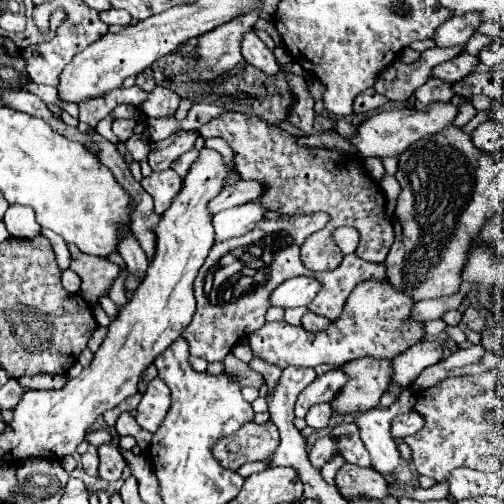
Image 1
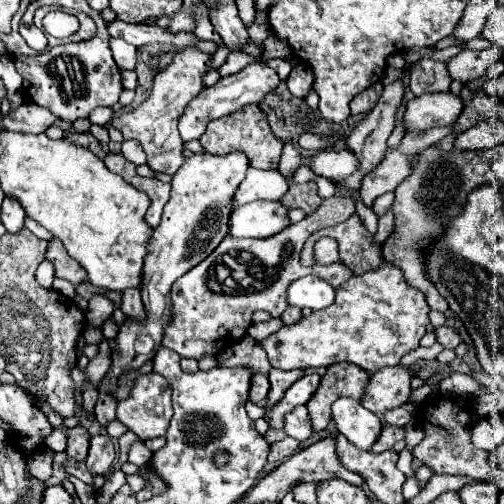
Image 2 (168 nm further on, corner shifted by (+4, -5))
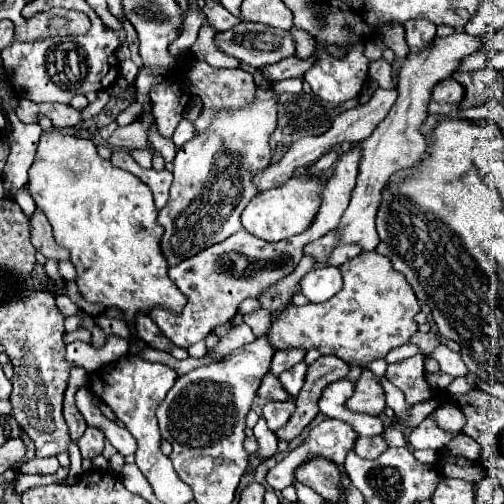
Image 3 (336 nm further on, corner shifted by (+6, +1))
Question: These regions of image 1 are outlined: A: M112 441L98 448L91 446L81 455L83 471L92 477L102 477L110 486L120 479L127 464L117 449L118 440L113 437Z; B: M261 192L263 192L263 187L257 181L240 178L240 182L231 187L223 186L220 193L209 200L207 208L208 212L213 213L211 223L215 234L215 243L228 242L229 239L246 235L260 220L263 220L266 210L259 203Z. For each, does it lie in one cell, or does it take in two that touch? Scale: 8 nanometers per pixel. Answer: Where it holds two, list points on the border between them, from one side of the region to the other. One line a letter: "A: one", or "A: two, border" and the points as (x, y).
A: two, border (97, 448), (96, 452), (99, 461), (97, 470), (99, 476)
B: two, border (258, 200), (229, 206), (213, 214)

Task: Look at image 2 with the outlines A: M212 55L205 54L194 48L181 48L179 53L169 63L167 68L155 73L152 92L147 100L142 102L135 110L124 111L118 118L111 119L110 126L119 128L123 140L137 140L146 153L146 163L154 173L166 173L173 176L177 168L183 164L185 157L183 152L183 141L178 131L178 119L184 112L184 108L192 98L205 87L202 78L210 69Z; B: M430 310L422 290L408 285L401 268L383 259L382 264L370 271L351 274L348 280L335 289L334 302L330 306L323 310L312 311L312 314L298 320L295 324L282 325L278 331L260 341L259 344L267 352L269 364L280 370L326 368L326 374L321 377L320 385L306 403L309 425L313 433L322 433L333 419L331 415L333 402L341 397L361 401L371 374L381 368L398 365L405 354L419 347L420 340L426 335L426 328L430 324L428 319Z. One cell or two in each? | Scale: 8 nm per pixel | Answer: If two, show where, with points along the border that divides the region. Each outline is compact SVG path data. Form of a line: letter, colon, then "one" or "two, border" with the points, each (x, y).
A: one
B: two, border (326, 369), (332, 363), (348, 362), (354, 363), (370, 374)

